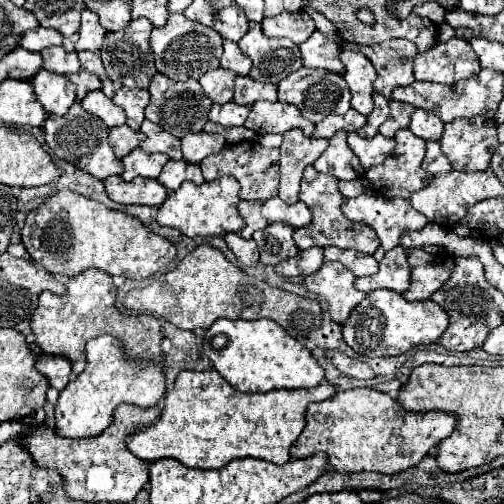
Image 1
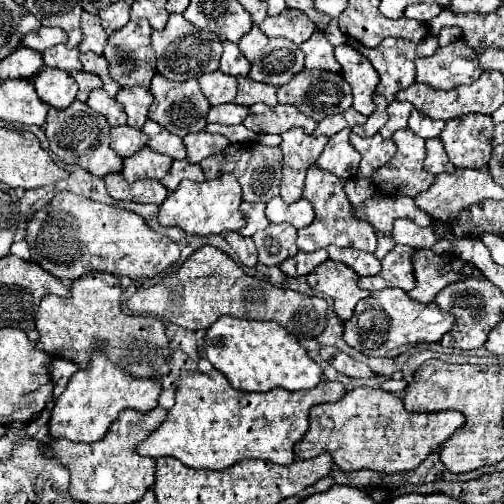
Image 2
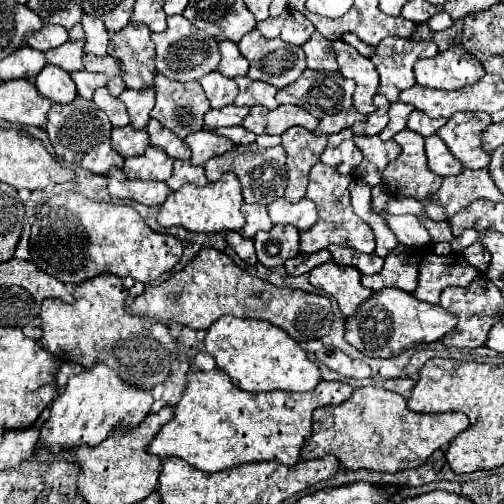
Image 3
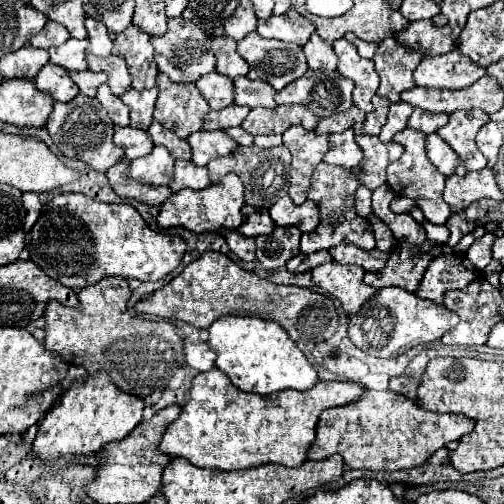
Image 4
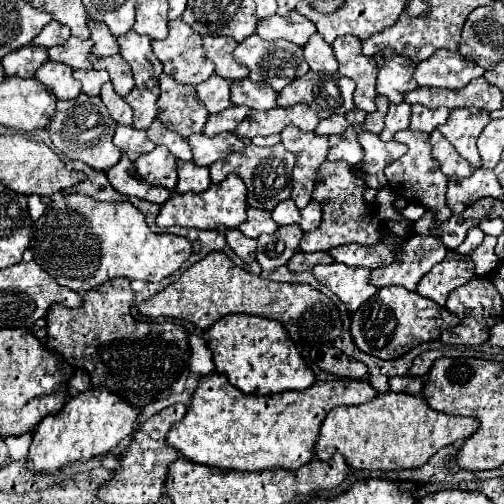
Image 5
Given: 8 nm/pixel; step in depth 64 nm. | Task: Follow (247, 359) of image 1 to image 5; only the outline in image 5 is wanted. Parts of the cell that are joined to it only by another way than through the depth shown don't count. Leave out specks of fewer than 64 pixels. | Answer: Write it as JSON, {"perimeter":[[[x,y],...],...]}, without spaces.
{"perimeter":[[[228,314],[210,326],[208,348],[214,354],[216,370],[228,376],[230,384],[244,394],[264,396],[286,390],[306,390],[316,382],[314,372],[296,350],[296,344],[290,340],[284,326],[270,318]]]}

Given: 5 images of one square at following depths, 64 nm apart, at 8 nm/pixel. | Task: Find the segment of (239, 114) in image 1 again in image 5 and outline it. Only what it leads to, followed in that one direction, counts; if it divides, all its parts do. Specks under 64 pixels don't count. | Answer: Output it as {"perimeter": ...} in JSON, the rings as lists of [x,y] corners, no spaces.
{"perimeter":[[[230,106],[218,114],[210,114],[204,126],[204,132],[208,136],[212,134],[220,134],[220,132],[232,132],[236,130],[236,126],[248,116],[248,108],[246,106]]]}

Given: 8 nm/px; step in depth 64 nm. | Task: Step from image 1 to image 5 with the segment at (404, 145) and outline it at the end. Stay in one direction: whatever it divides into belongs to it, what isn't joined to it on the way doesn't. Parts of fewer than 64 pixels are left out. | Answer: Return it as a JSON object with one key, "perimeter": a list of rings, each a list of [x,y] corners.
{"perimeter":[[[402,130],[394,136],[396,142],[402,142],[408,146],[408,152],[398,158],[396,162],[392,162],[386,168],[386,178],[388,178],[388,186],[392,188],[392,192],[396,196],[404,196],[408,202],[416,202],[420,206],[424,206],[426,210],[430,210],[436,220],[444,222],[452,216],[452,210],[446,204],[446,182],[448,178],[440,172],[440,164],[436,164],[436,160],[432,160],[432,146],[428,144],[428,134],[426,132],[416,132],[416,130]]]}

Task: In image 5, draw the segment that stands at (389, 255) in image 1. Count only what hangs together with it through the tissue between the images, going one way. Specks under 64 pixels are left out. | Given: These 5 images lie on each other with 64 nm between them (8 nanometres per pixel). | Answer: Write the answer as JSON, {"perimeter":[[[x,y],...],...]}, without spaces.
{"perimeter":[[[416,234],[400,246],[392,264],[370,272],[370,282],[376,284],[376,288],[402,286],[414,292],[420,278],[428,274],[434,264],[444,260],[446,250],[440,238]]]}

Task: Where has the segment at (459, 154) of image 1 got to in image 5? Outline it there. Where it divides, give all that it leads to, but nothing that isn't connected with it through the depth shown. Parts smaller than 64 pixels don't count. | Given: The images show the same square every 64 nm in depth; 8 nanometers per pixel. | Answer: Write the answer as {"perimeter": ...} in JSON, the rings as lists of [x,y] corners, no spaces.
{"perimeter":[[[456,108],[450,112],[448,122],[438,130],[458,150],[458,154],[470,162],[472,168],[480,168],[482,158],[476,150],[476,140],[488,122],[490,114],[480,108]]]}

